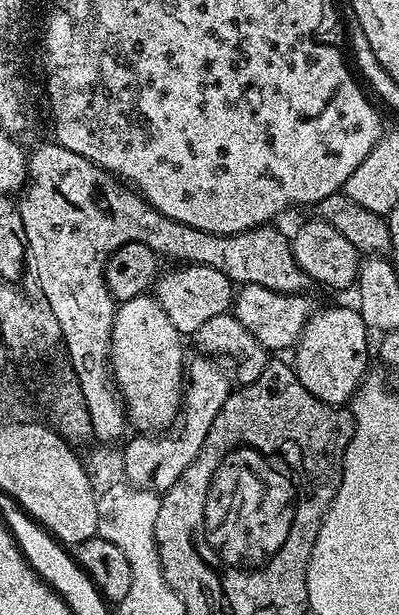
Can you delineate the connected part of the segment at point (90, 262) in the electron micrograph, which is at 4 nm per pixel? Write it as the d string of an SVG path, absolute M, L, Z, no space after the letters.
M48 140L44 146L39 146L35 151L30 151L27 159L27 185L23 187L17 198L17 205L21 212L21 224L25 228L25 240L27 241L27 252L31 259L31 267L37 272L37 280L41 284L41 292L45 292L45 300L49 300L49 308L53 308L53 316L57 316L57 324L61 324L61 336L63 337L61 346L71 357L71 370L76 382L81 388L81 396L85 396L85 408L89 408L89 420L93 424L93 435L96 439L100 438L103 444L115 444L119 441L126 430L129 430L127 420L127 407L123 404L123 393L115 385L115 380L111 372L111 333L113 332L113 324L115 323L116 301L111 297L107 281L105 280L105 264L109 260L113 252L117 252L117 248L121 248L130 242L140 242L149 248L153 248L155 253L164 259L176 258L176 263L190 264L192 266L208 266L209 268L217 268L217 272L221 272L233 284L242 284L245 286L260 286L261 288L269 288L278 294L303 294L306 286L309 286L307 273L295 262L295 257L291 251L291 244L288 235L282 234L279 230L274 230L274 225L255 226L252 230L246 230L240 234L210 234L201 228L189 228L189 224L181 224L177 220L169 220L169 216L165 216L161 212L157 212L157 208L153 208L148 202L142 198L138 192L132 187L121 184L114 174L109 174L102 170L97 164L93 164L89 160L85 160L85 156L77 156L77 152L69 152L69 148L60 146L54 140Z

